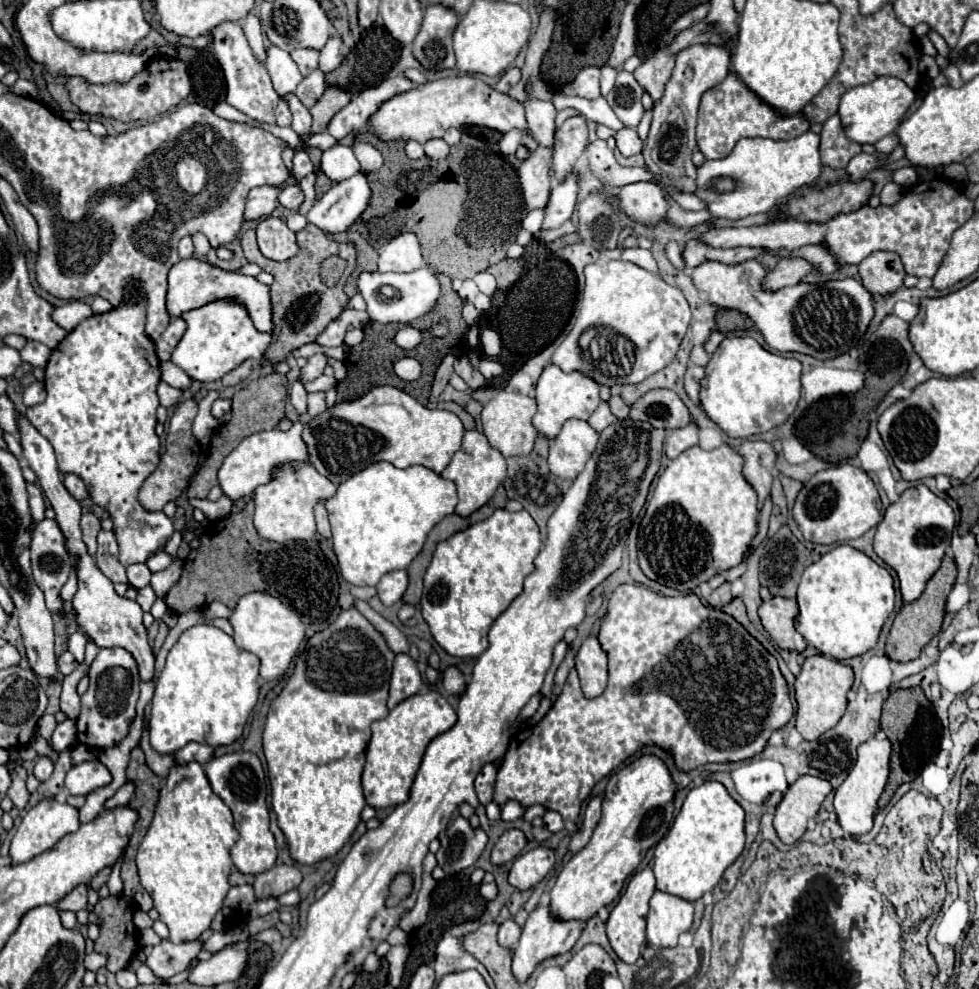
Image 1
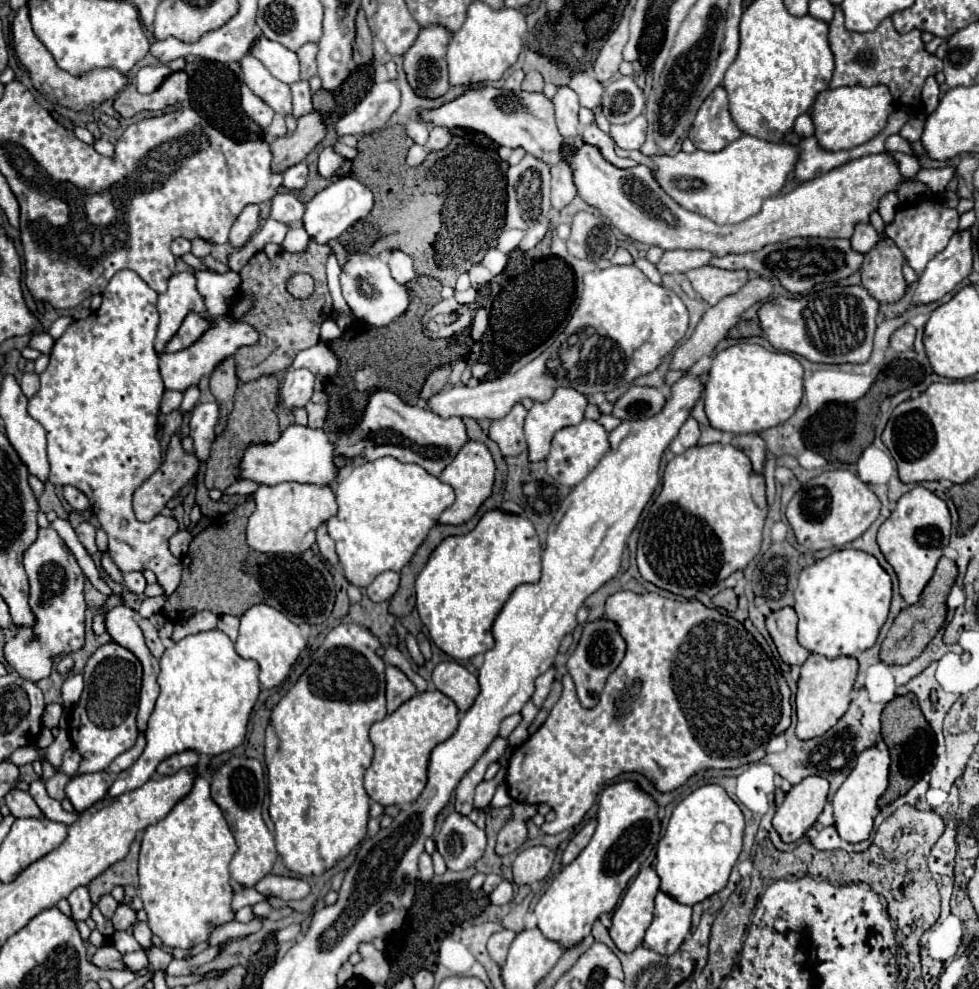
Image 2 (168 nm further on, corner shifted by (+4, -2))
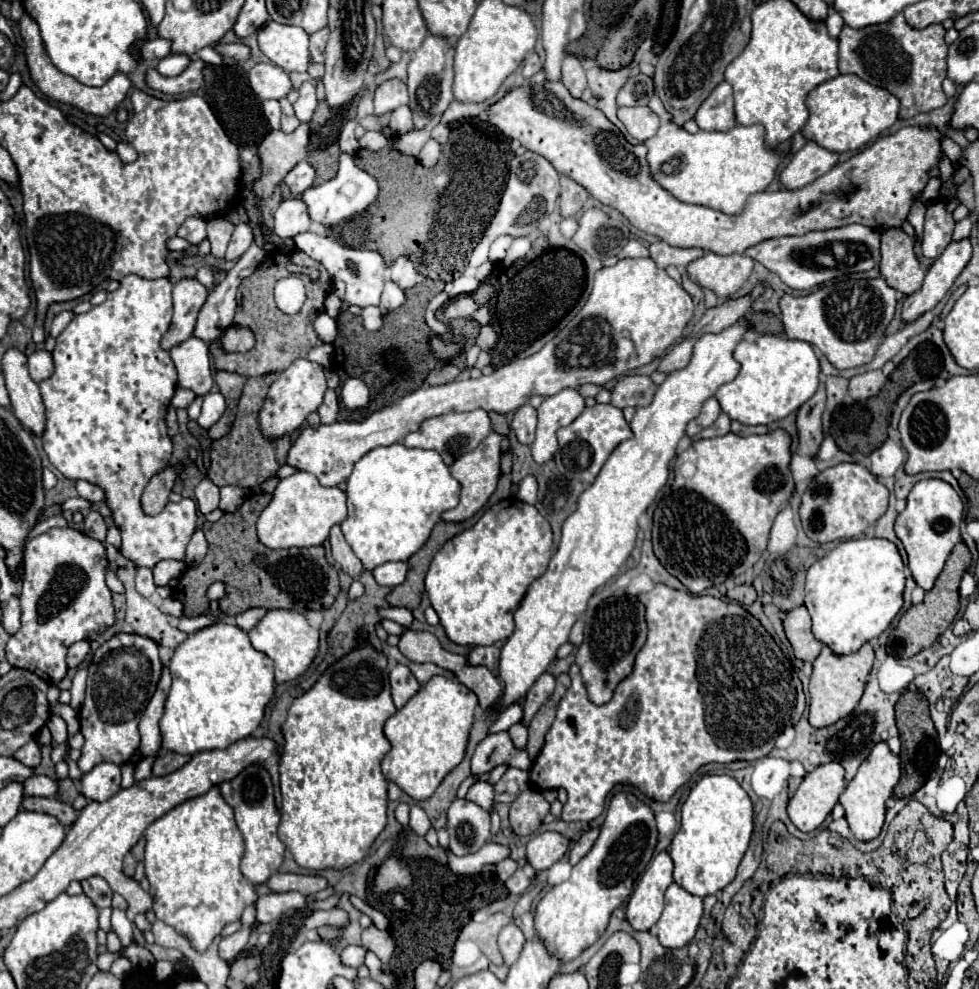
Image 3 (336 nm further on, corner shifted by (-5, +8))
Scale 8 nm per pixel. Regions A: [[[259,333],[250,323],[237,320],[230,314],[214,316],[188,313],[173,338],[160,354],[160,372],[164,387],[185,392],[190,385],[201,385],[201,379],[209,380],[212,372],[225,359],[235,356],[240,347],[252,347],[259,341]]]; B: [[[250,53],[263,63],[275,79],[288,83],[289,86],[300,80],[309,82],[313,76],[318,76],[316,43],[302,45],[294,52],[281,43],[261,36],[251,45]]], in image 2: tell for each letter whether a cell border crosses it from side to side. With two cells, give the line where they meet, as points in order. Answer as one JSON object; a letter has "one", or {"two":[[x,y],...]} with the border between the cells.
{"A":{"two":[[205,316],[209,327],[193,342],[181,350],[164,352]]},"B":{"two":[[296,52],[299,66],[300,79]]}}

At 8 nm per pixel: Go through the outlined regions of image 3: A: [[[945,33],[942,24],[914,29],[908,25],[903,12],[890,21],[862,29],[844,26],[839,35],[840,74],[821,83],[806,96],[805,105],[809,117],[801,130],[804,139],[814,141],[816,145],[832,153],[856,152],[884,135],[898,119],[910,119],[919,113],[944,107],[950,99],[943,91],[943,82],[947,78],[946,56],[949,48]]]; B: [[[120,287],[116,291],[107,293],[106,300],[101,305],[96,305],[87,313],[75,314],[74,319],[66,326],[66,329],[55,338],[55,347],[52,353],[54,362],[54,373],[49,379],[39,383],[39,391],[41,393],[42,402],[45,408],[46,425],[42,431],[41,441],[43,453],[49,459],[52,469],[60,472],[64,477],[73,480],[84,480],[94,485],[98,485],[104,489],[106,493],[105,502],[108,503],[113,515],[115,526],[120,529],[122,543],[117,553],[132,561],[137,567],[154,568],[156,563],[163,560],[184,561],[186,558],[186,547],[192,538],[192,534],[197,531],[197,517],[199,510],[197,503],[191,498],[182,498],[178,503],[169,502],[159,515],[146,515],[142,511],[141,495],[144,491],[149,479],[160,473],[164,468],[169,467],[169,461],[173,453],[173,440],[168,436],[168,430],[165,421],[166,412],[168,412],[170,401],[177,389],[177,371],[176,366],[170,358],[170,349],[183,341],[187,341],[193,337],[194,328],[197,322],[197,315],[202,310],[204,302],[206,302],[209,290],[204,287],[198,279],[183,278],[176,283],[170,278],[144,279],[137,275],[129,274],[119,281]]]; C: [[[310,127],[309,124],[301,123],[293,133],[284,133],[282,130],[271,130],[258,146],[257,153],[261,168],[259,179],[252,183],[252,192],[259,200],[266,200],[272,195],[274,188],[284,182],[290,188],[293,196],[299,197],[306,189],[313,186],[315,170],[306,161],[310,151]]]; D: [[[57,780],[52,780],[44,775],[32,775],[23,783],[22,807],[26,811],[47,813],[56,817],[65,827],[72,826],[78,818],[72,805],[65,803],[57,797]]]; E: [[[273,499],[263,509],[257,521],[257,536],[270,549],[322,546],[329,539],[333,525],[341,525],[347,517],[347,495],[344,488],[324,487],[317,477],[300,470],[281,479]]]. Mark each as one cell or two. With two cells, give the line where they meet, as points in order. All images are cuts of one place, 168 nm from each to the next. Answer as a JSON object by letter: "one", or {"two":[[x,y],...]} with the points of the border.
{"A":{"two":[[840,74],[853,73],[875,86],[885,88],[899,102],[899,118]]},"B":{"two":[[174,283],[171,291],[172,316],[169,327],[159,343],[165,350],[169,351]]},"C":{"two":[[305,160],[298,162],[285,175],[283,181]]},"D":{"two":[[56,796],[28,796],[23,798]]},"E":"one"}

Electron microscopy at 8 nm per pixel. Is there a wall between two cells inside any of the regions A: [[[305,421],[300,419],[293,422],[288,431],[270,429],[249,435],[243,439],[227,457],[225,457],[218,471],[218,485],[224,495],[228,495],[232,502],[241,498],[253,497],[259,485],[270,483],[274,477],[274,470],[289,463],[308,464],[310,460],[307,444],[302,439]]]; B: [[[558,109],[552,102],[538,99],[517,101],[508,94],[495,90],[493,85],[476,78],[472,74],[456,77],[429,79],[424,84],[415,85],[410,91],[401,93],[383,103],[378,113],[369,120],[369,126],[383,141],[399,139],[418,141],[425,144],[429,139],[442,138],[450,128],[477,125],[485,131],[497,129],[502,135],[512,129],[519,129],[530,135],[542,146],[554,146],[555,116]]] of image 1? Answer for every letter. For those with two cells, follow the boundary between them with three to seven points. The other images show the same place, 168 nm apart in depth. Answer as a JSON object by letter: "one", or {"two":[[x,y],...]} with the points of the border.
{"A":"one","B":{"two":[[524,102],[527,123],[526,132]]}}

